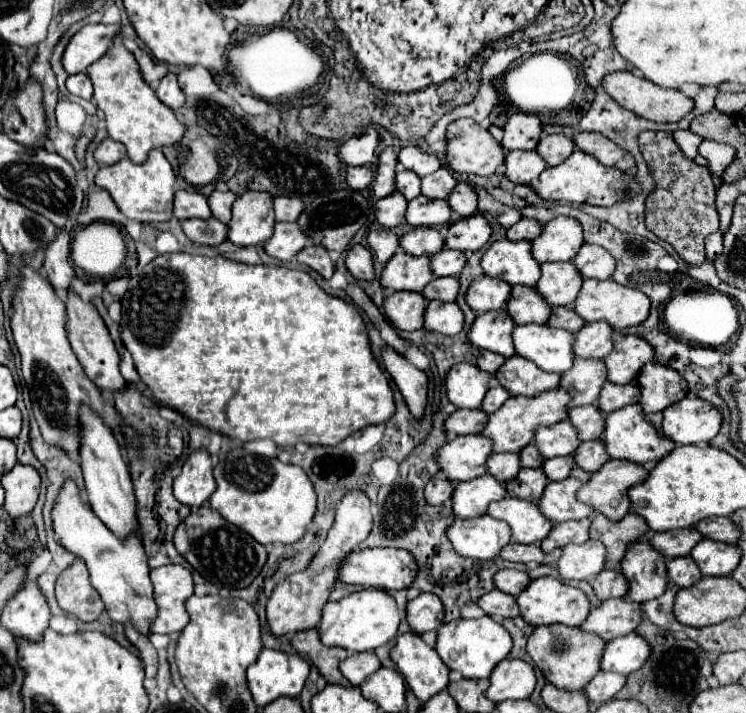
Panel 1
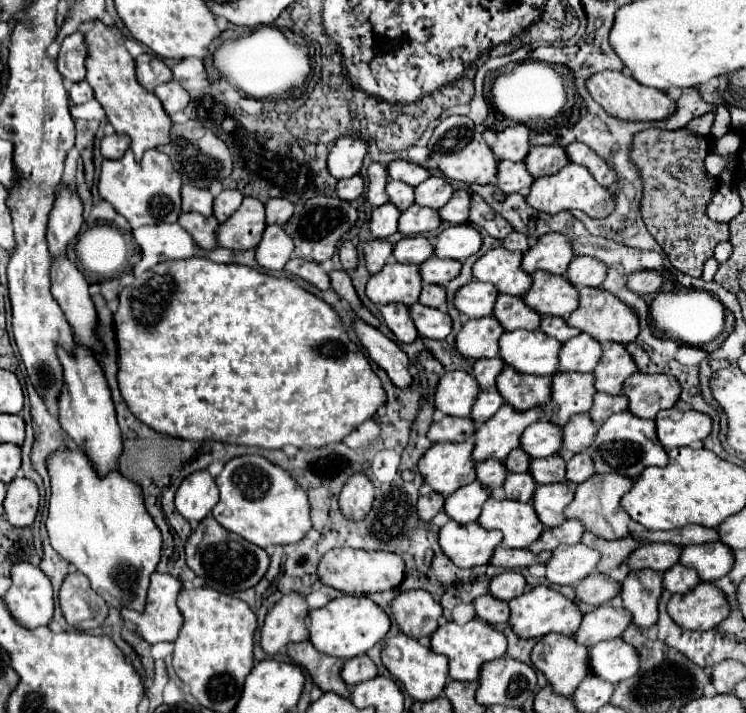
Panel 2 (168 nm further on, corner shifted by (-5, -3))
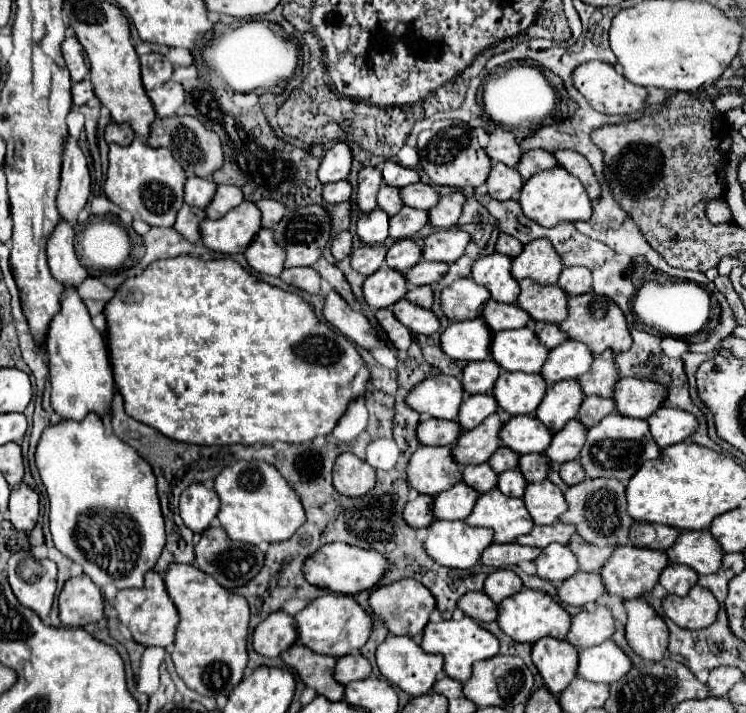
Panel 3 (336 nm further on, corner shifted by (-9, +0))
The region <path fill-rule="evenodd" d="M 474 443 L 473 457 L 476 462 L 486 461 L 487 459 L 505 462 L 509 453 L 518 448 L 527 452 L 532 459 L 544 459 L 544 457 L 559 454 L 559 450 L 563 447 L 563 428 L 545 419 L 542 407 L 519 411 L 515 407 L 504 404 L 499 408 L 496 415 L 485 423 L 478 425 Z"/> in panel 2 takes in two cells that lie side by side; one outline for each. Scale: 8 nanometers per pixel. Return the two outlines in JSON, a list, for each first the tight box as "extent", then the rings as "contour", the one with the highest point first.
[{"extent":[474,404,545,462],"contour":[[[504,404],[496,415],[478,425],[474,438],[474,459],[476,462],[487,459],[505,462],[511,451],[521,448],[521,437],[525,429],[542,419],[545,419],[542,407],[519,411]]]},{"extent":[521,419,563,459],"contour":[[[542,419],[529,425],[521,437],[521,449],[532,459],[544,459],[559,454],[563,447],[563,428]]]}]

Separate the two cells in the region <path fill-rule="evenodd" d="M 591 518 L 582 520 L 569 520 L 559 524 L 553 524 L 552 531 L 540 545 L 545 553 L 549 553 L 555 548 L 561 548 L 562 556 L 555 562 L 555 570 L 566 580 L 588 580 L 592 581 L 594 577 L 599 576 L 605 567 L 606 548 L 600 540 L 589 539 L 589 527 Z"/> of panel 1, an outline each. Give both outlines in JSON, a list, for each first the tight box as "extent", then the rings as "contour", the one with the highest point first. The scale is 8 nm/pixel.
[{"extent":[540,518,591,553],"contour":[[[591,518],[582,520],[569,520],[559,524],[553,524],[552,531],[540,545],[545,553],[549,553],[555,548],[562,548],[568,543],[584,544],[589,539],[589,527]]]},{"extent":[555,539,606,580],"contour":[[[588,539],[584,544],[568,543],[561,548],[562,556],[555,570],[566,580],[588,580],[599,576],[605,567],[606,548],[600,540]]]}]

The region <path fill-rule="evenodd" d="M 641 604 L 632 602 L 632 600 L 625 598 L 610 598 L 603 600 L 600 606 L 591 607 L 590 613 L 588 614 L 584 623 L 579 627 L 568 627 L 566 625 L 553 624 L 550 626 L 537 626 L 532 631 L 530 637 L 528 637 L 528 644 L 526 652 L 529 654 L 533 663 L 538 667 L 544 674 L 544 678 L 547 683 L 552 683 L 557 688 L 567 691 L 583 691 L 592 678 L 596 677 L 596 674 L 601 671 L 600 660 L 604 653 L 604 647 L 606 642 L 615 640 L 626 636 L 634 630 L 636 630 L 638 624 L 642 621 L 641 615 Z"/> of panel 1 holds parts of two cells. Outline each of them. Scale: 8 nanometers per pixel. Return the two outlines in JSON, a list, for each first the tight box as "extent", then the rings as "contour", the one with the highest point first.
[{"extent":[579,597,643,642],"contour":[[[627,597],[603,600],[600,606],[591,607],[586,620],[579,627],[606,642],[615,640],[636,630],[643,619],[640,606]]]},{"extent":[526,624,606,691],"contour":[[[553,624],[537,626],[528,637],[526,652],[544,674],[547,683],[567,691],[583,691],[592,678],[601,671],[600,660],[606,641],[595,634],[582,631],[580,627]]]}]

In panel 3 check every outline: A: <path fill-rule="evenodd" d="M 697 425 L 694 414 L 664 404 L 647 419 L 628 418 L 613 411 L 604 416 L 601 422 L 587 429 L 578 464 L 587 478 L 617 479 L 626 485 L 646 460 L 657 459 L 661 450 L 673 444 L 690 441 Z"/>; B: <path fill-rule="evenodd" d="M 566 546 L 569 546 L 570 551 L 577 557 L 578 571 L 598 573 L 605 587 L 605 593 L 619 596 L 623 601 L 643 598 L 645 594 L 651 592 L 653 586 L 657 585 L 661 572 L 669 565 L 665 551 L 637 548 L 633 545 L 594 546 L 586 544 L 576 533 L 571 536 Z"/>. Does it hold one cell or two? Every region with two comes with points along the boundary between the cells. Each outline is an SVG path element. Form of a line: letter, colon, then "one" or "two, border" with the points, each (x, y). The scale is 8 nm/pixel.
A: two, border (646, 419), (648, 432), (652, 440), (661, 449)
B: two, border (615, 547), (600, 566), (598, 572)

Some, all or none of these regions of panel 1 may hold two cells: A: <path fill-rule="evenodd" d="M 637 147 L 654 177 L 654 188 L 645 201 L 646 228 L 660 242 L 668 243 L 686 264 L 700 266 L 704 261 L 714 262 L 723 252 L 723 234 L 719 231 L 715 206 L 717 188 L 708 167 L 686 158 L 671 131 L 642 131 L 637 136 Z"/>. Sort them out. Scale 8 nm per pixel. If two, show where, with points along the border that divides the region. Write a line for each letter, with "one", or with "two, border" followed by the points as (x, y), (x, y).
A: two, border (718, 231), (712, 232), (704, 240), (705, 260)

